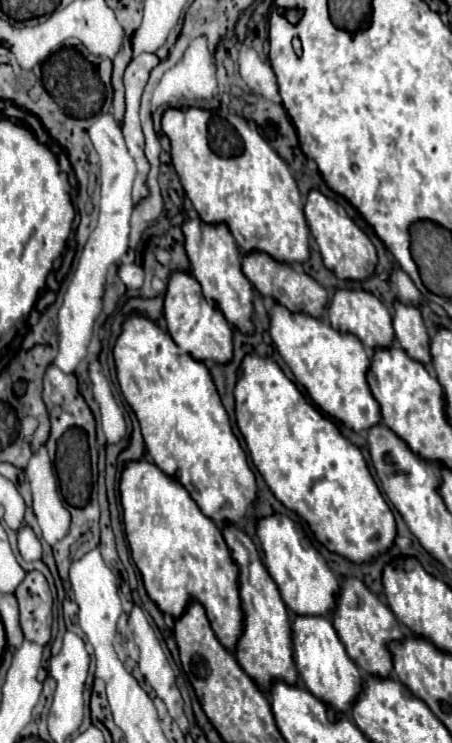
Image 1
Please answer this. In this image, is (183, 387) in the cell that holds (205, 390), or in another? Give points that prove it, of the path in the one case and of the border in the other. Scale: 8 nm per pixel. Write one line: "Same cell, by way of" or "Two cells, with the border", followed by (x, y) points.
Same cell, by way of (194, 392)

